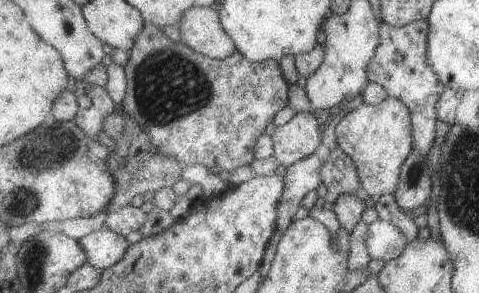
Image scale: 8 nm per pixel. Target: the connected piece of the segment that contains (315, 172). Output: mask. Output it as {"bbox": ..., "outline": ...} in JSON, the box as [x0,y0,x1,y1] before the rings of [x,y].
{"bbox":[276,153,325,232],"outline":[[[313,153],[291,166],[287,166],[285,193],[278,201],[278,225],[276,230],[285,232],[292,222],[294,213],[300,209],[302,200],[308,193],[318,189],[323,183],[321,167],[325,159]]]}

